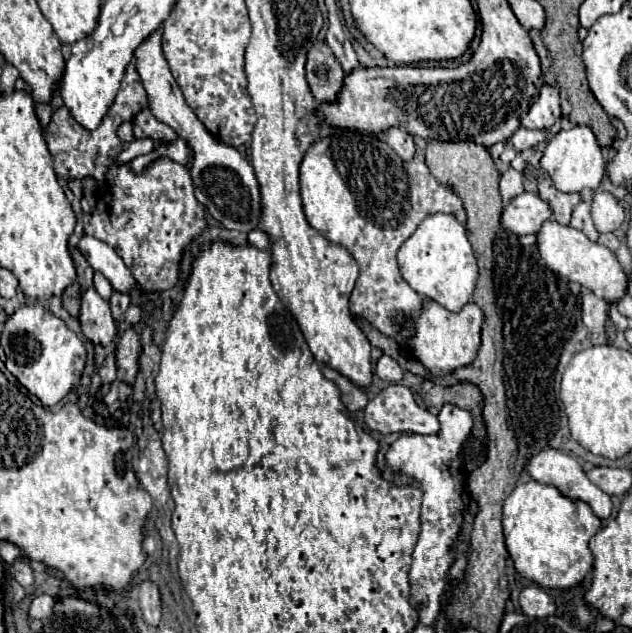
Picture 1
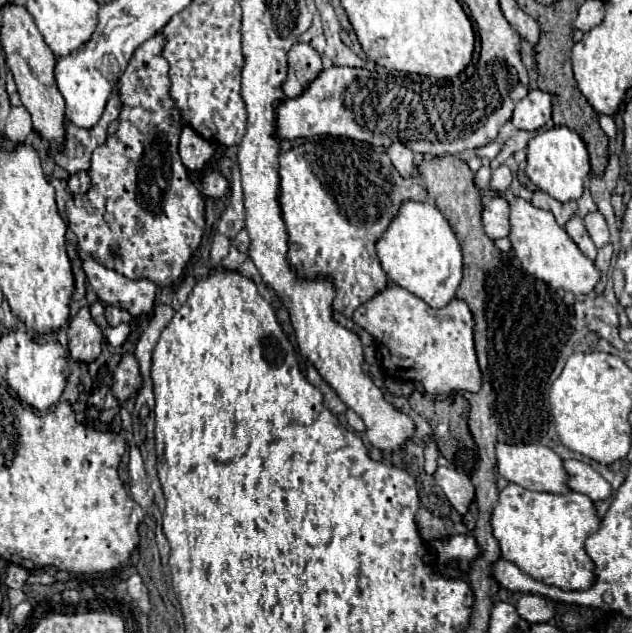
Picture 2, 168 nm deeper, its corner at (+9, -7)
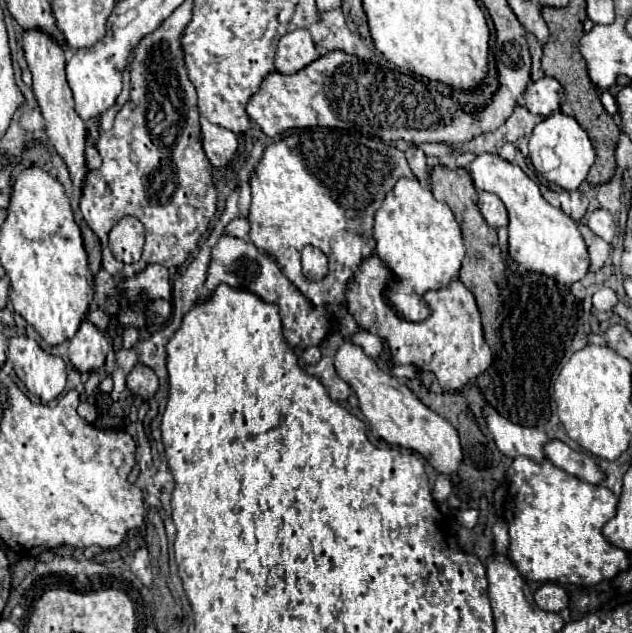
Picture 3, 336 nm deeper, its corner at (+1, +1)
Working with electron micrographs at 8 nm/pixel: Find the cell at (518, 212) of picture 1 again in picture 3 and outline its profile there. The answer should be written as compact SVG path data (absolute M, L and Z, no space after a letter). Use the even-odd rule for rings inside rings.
M478 191L478 207L486 219L486 223L494 229L508 225L508 211L502 201L488 191Z

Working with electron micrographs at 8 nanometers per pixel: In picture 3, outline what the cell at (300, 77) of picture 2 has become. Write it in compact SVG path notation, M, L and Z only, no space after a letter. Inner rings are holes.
M296 29L284 35L278 43L278 53L274 59L276 71L282 75L292 75L310 65L320 57L316 43L312 41L308 29Z

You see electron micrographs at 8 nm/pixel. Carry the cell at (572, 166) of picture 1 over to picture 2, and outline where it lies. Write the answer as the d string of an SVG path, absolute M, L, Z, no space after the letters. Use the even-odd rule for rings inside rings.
M552 127L548 131L536 133L526 147L526 175L528 179L548 193L550 197L566 203L572 199L578 199L584 191L582 181L590 173L590 163L588 163L588 151L580 135L568 127Z

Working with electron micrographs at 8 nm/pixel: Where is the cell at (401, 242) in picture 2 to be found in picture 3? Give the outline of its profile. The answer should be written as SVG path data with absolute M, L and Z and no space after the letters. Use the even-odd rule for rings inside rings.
M402 179L392 189L392 193L386 195L386 199L382 201L382 209L378 209L378 213L374 217L374 239L376 239L376 255L392 269L392 273L396 277L394 283L390 285L390 289L386 289L388 303L404 319L410 319L410 321L426 319L430 312L423 312L422 293L428 289L442 289L452 279L456 279L460 273L460 267L462 267L462 259L466 255L462 233L460 233L460 227L458 227L450 207L442 201L436 201L432 191L428 187L422 187L416 179Z

